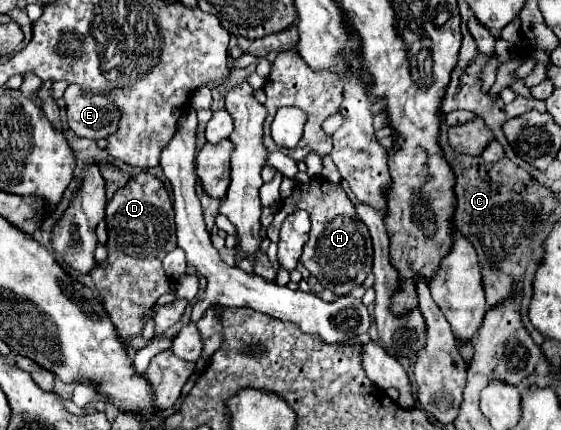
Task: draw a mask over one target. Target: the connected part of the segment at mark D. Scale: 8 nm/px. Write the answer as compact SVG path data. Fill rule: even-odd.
M141 172L119 187L107 205L107 249L109 259L97 263L91 279L101 295L101 305L123 343L143 331L143 317L165 293L175 293L175 283L163 271L163 257L177 247L173 229L171 197L161 179Z

